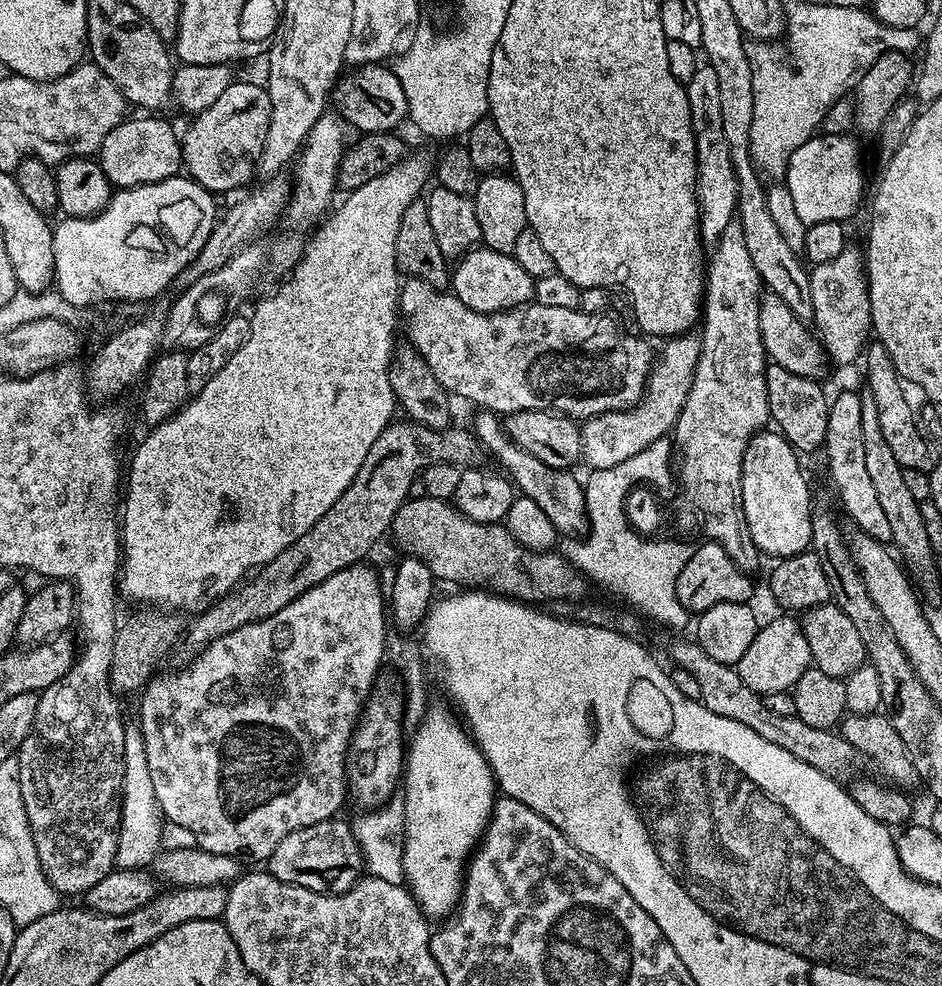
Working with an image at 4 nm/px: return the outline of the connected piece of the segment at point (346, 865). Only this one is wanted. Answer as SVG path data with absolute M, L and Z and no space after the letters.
M340 819L314 822L314 826L302 826L302 830L286 834L286 838L278 842L274 854L268 856L267 871L282 882L290 882L306 890L326 892L329 896L350 891L361 880L366 867L351 823Z

